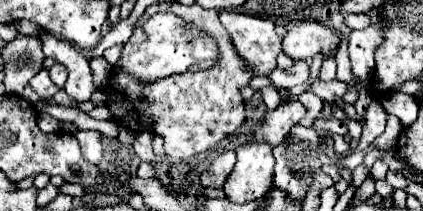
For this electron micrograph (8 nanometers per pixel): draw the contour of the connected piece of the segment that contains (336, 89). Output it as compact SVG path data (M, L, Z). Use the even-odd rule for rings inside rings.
M315 79L315 83L311 85L311 91L313 91L315 95L319 95L323 101L331 103L331 101L335 101L337 97L343 97L343 95L345 95L347 85L341 83L341 81L337 81L337 79L333 79L333 81Z

